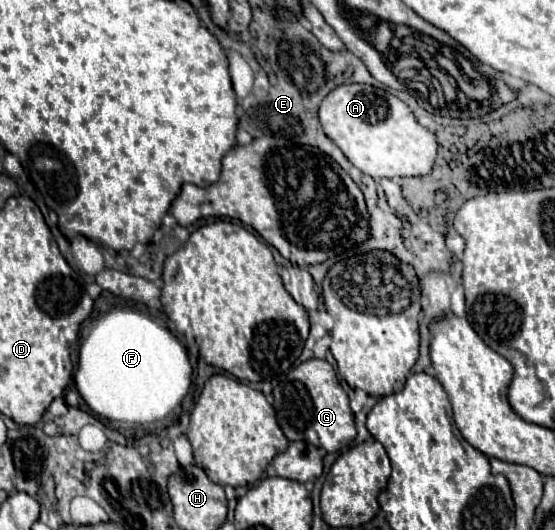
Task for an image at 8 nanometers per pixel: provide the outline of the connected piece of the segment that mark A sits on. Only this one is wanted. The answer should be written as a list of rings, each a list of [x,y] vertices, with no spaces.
[[[364,84],[336,86],[320,104],[320,124],[324,134],[344,152],[344,156],[372,178],[424,176],[436,158],[436,138],[416,122],[412,110],[390,92]]]

